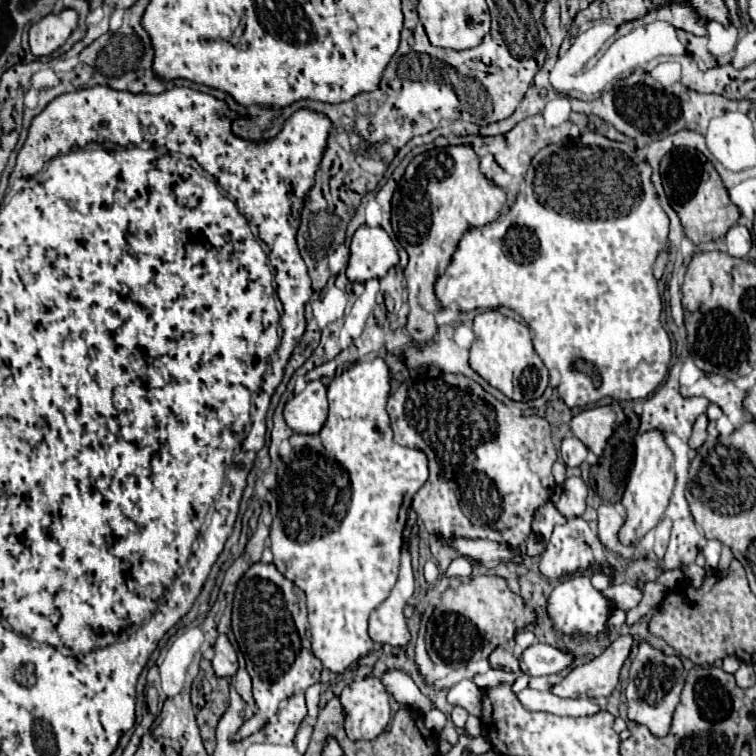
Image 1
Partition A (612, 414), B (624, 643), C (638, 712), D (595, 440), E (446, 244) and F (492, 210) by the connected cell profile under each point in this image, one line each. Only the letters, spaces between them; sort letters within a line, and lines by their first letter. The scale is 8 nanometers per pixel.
A D
B
C
E F

